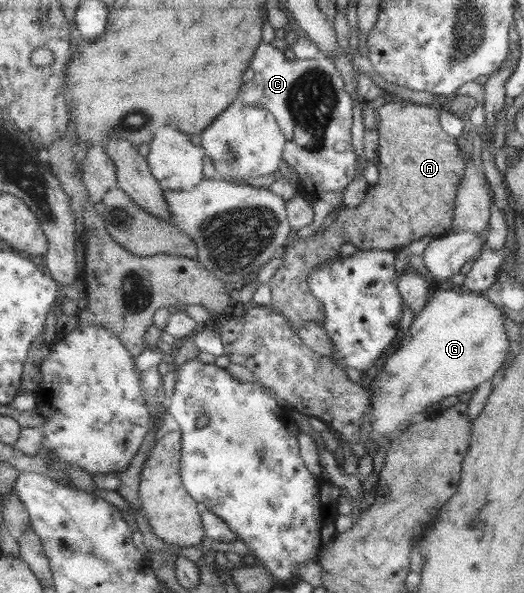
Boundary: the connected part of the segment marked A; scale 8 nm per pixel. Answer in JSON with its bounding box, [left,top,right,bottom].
[269,98,469,330]

